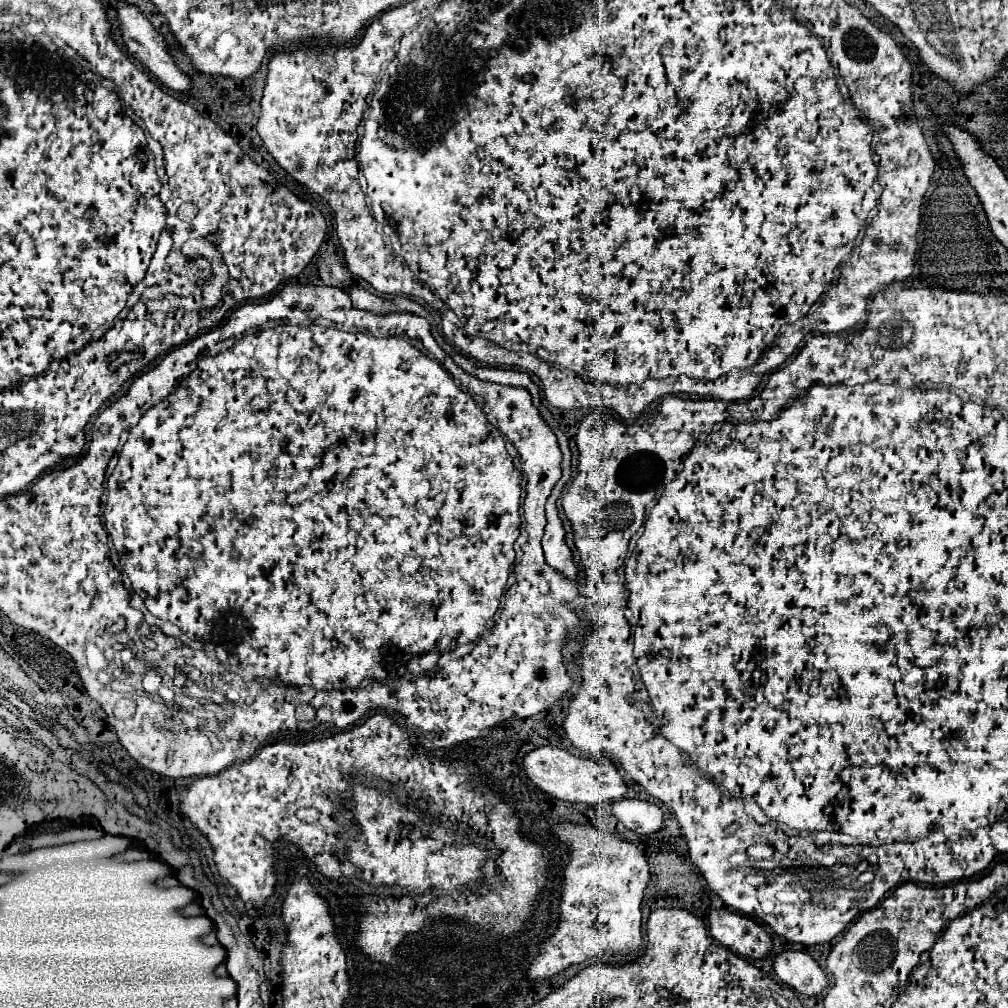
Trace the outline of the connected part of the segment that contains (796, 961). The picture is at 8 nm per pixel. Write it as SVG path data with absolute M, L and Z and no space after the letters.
M785 950L775 956L773 970L787 986L807 996L819 996L829 984L821 966L809 954L799 950Z

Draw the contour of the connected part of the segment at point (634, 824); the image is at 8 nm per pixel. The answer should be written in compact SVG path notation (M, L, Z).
M623 798L611 804L613 814L619 822L625 824L625 828L637 832L639 836L651 836L665 828L665 818L659 806L643 800L631 800Z

